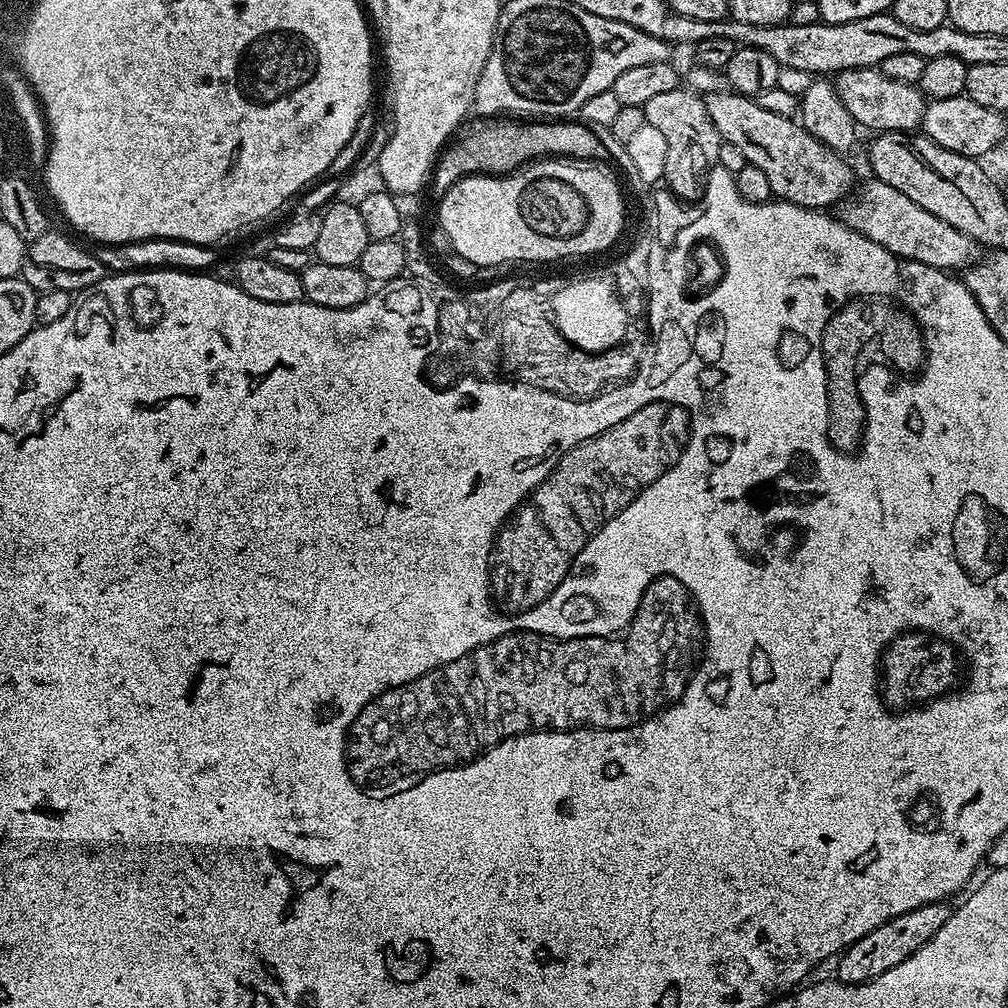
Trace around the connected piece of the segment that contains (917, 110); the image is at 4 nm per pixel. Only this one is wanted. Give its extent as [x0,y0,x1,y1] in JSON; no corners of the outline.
[834,67,926,134]

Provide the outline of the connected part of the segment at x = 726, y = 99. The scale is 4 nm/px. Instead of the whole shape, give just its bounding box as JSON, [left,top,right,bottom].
[704,90,853,210]

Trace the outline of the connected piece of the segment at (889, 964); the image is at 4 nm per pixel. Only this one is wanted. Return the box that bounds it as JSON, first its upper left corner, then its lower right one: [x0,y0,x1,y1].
[835,903,950,984]

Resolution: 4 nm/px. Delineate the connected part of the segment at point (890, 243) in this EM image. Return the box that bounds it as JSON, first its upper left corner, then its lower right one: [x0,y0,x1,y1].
[838,178,982,270]

